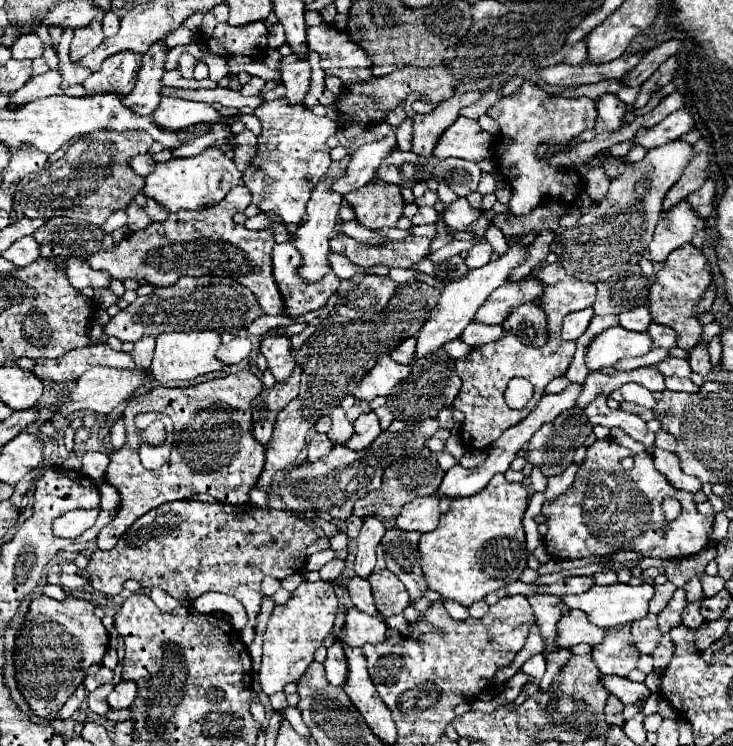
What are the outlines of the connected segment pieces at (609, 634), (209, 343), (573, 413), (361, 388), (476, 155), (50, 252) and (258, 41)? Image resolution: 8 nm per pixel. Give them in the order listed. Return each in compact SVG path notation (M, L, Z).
M625 624L609 628L605 632L605 644L593 646L591 656L601 674L625 678L631 670L637 668L639 660L639 652L631 640L631 628Z
M203 330L203 332L171 332L171 334L159 334L157 336L157 346L153 352L153 362L151 362L151 374L157 382L165 384L169 380L193 380L201 374L223 370L225 366L217 362L215 352L221 344L221 336L213 330Z
M571 408L533 434L527 444L525 458L533 468L555 464L567 468L573 462L575 450L583 446L591 432L593 428L589 426L589 418L585 418L583 410Z
M391 356L381 358L357 384L353 396L363 402L371 402L377 396L387 396L391 388L411 374L411 366L397 364Z
M457 118L437 140L433 156L445 160L449 156L479 162L493 156L493 136L481 130L477 120Z
M51 218L33 232L43 258L87 258L101 250L103 230L87 222L73 222L73 218Z
M209 12L203 16L201 36L207 48L219 56L251 56L261 58L267 52L267 28L263 22L253 22L249 26L229 26L217 22Z

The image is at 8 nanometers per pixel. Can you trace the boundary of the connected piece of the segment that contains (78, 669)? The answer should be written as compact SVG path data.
M69 594L65 600L53 600L49 596L35 596L29 604L29 612L23 618L23 624L19 626L19 632L15 636L15 680L17 688L27 700L33 714L39 718L45 718L49 714L55 714L63 708L67 698L79 688L79 684L85 678L85 672L93 664L101 664L103 656L109 648L109 636L103 628L101 620L93 614L93 604L81 596Z

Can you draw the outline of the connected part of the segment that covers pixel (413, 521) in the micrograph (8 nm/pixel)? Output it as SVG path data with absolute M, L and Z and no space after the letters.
M435 494L425 498L415 498L413 502L405 504L401 514L397 516L397 528L405 532L431 532L437 528L439 522L439 498Z

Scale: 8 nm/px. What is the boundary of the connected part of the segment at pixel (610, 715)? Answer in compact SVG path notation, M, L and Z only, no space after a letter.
M611 696L611 698L607 700L607 706L605 706L605 718L607 718L607 722L609 722L609 724L615 724L615 726L619 726L623 729L624 723L621 712L623 712L621 700L619 700L617 696Z

